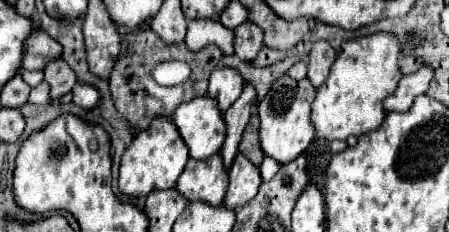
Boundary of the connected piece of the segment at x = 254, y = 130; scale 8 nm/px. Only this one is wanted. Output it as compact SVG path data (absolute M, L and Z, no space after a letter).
M253 113L249 119L249 125L239 143L239 151L245 153L253 165L257 165L257 167L261 165L263 151L259 151L259 115L257 113Z

